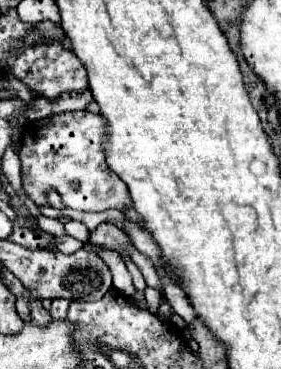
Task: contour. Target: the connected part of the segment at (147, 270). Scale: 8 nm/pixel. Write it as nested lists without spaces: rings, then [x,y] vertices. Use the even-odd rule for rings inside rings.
[[[134,250],[132,252],[132,256],[134,256],[134,264],[140,268],[140,272],[142,272],[142,276],[144,276],[144,280],[146,280],[146,284],[148,286],[156,286],[156,288],[162,288],[162,284],[160,284],[160,278],[158,278],[158,274],[156,274],[156,270],[154,270],[154,266],[138,252],[138,250]]]

